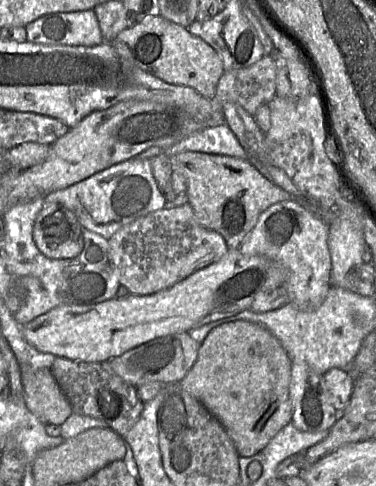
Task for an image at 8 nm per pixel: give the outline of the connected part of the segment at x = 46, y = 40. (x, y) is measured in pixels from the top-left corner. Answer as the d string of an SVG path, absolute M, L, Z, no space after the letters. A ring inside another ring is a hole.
M93 9L43 15L25 28L27 41L33 43L96 46L105 42Z

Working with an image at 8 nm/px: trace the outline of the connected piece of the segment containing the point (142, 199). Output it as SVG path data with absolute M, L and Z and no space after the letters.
M131 158L43 197L44 206L58 204L71 211L83 228L108 240L125 224L165 208L166 198L153 176L149 159Z

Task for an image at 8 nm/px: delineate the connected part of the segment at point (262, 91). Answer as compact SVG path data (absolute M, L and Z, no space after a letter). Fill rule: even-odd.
M264 55L253 65L225 71L217 85L214 100L223 105L234 102L250 115L276 96L276 66L271 55Z

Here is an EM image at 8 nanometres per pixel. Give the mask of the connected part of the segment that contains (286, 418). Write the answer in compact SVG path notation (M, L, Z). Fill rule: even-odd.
M238 320L221 325L208 334L201 343L193 366L180 384L224 426L238 455L249 457L262 450L281 428L291 422L291 368L288 353L269 330L257 323Z

